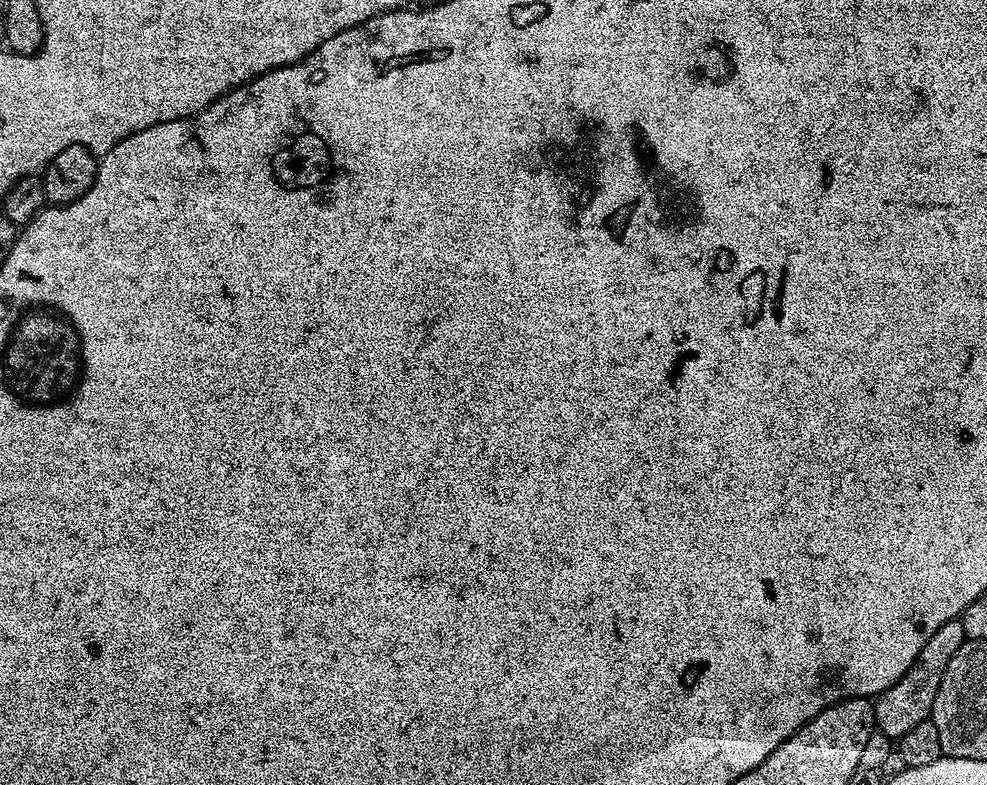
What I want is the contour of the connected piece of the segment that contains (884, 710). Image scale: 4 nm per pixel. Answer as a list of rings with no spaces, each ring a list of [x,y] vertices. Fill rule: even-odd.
[[[959,619],[946,622],[935,634],[922,646],[918,658],[890,686],[875,697],[874,707],[876,710],[876,726],[880,733],[889,738],[898,738],[902,734],[907,734],[918,722],[929,719],[934,706],[934,698],[938,694],[938,686],[942,686],[942,674],[946,674],[946,666],[950,666],[950,658],[958,654],[958,650],[964,645],[966,637],[964,634],[964,625]]]

